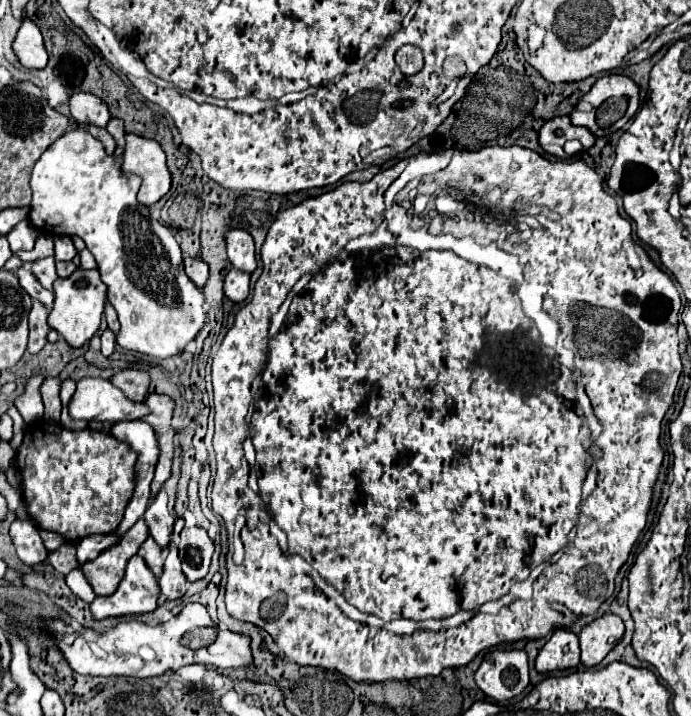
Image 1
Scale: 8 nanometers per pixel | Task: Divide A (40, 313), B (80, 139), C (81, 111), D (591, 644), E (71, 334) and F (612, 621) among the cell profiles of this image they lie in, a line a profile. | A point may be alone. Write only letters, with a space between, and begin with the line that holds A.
A
B
C
D F
E

